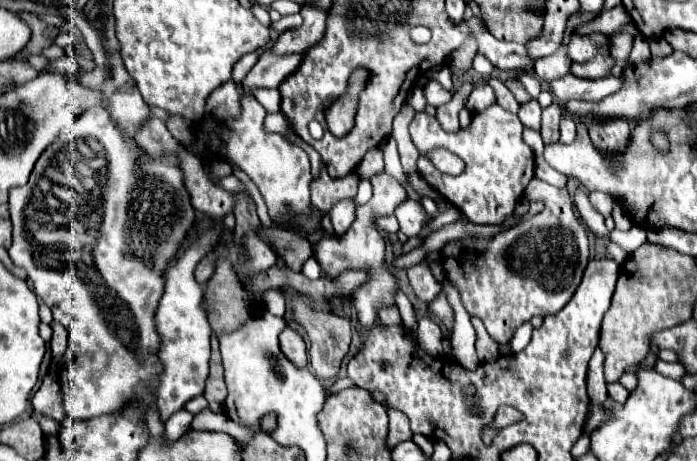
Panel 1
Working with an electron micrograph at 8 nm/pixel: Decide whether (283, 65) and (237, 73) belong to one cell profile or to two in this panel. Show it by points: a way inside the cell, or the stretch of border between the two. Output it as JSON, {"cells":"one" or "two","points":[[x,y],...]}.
{"cells":"two","points":[[240,84],[246,77],[246,74],[249,74],[250,70],[256,65],[259,58],[258,52]]}

